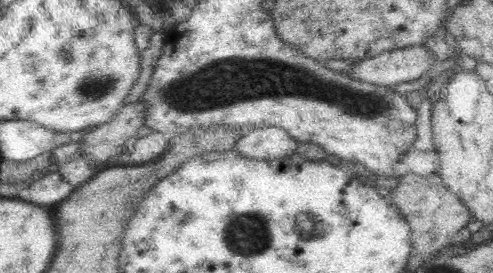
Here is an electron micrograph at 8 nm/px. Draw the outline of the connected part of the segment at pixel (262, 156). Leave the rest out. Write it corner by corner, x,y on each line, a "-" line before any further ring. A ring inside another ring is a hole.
278,127
247,130
234,143
233,151
254,160
274,160
295,153
298,141

